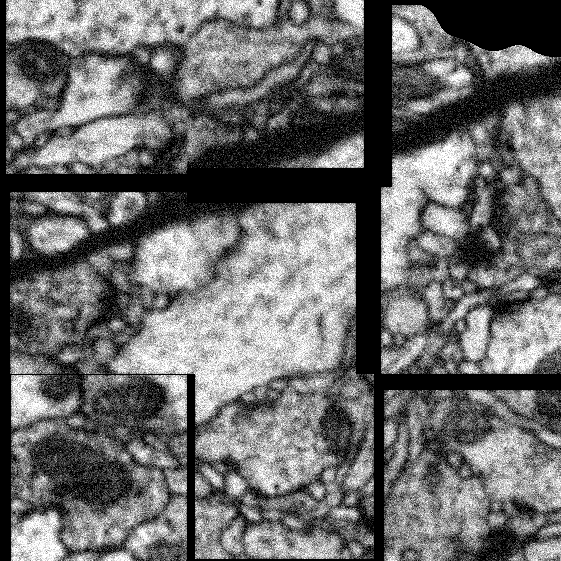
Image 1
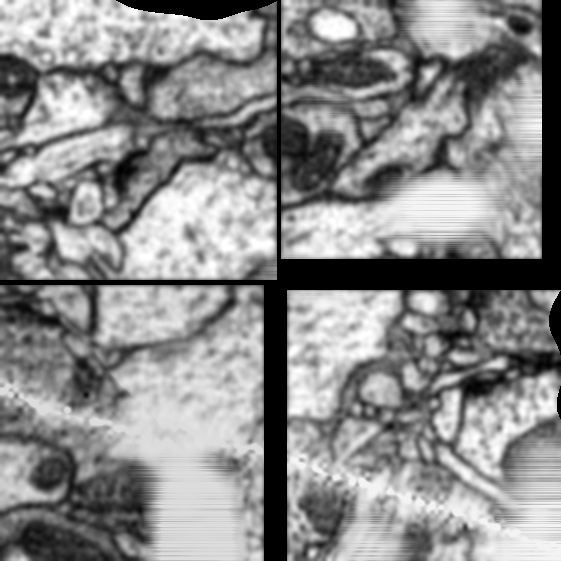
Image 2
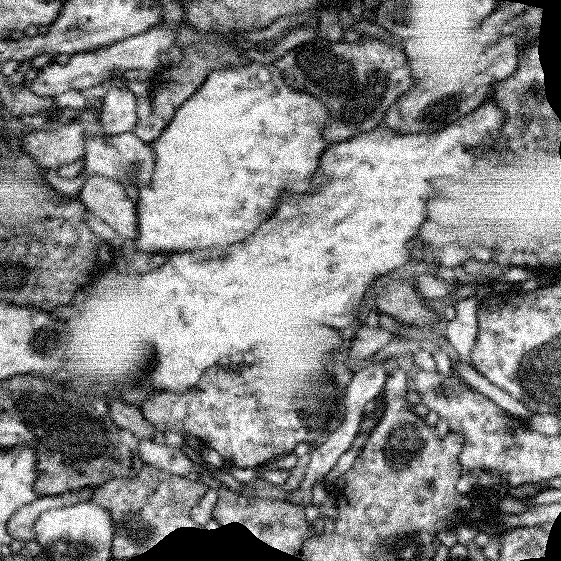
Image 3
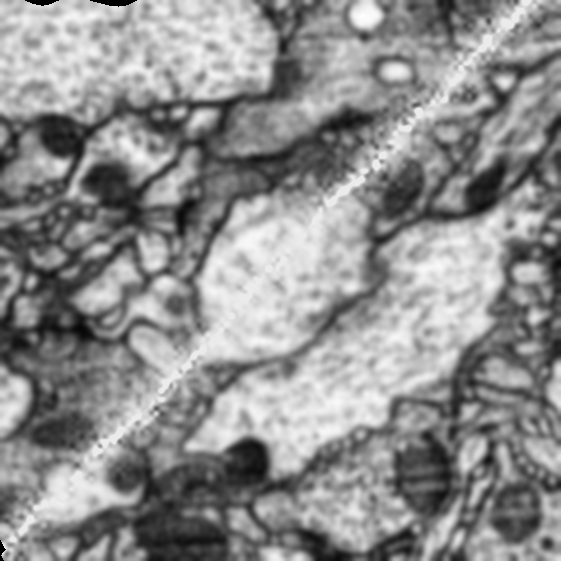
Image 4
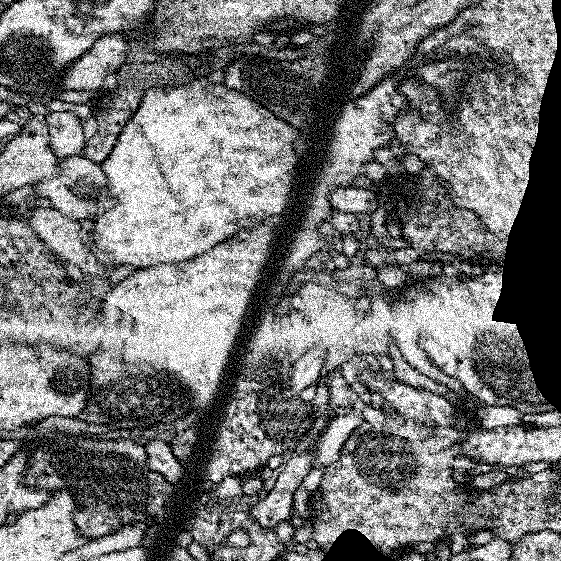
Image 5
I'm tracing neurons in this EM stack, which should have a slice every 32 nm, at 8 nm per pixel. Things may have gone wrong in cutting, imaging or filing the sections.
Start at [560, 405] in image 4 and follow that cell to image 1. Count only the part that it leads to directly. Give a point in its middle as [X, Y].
[474, 342]

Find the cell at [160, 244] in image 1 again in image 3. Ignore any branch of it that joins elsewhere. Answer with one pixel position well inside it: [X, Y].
[231, 152]

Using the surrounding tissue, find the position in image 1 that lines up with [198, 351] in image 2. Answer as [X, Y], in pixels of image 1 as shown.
[221, 302]

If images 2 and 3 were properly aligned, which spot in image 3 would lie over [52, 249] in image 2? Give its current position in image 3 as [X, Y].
[80, 157]

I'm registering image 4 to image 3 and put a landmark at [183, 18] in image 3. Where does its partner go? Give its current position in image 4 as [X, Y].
[199, 152]

